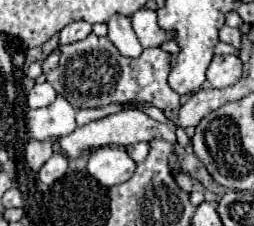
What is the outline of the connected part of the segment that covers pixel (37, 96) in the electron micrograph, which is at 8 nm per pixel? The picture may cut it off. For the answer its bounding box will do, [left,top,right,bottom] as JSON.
[28,82,56,108]

